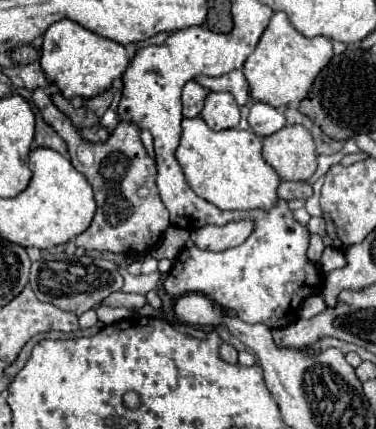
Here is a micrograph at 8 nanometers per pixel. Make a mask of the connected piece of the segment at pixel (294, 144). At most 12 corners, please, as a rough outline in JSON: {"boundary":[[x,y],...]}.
{"boundary":[[303,125],[265,137],[263,157],[283,181],[317,169],[315,141]]}

